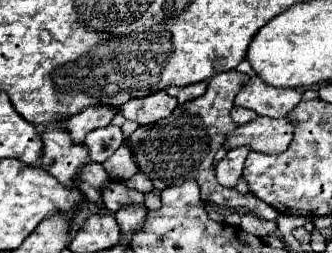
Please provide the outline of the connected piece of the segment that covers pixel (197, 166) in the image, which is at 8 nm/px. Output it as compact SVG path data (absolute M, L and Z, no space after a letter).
M228 70L228 72L216 74L212 80L208 80L208 88L200 98L176 106L176 110L168 118L164 118L156 124L140 126L130 136L128 142L130 142L130 148L138 162L138 168L140 168L140 172L150 174L150 180L154 182L154 188L158 192L162 192L164 188L170 188L170 186L180 186L186 180L196 180L200 186L202 200L208 204L218 204L218 206L226 206L226 208L248 208L252 214L256 214L262 220L278 218L278 212L272 206L268 206L266 202L262 202L260 198L256 198L254 194L242 196L234 188L222 188L218 184L218 180L214 176L214 168L212 168L212 160L214 160L216 152L220 150L220 146L224 144L224 136L228 134L228 130L236 128L234 120L230 118L230 110L234 108L236 94L248 80L250 80L250 76L242 74L238 70Z

